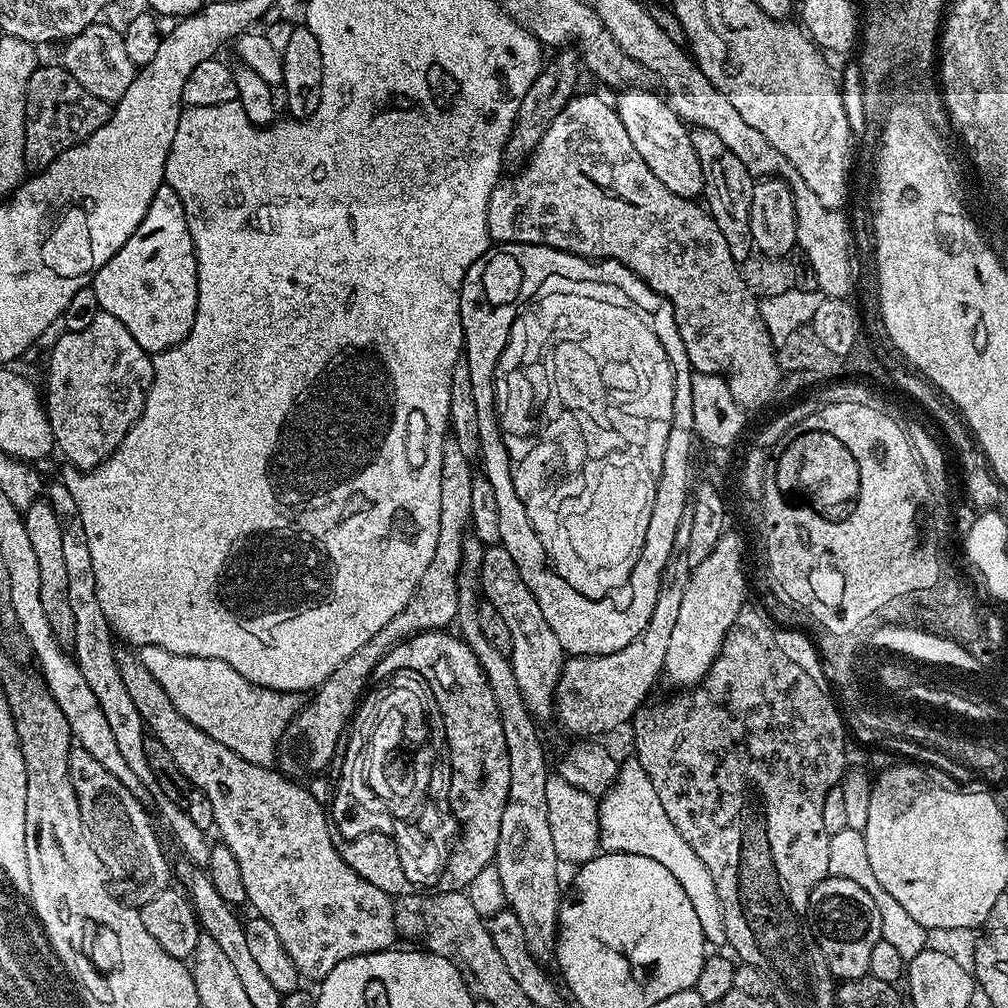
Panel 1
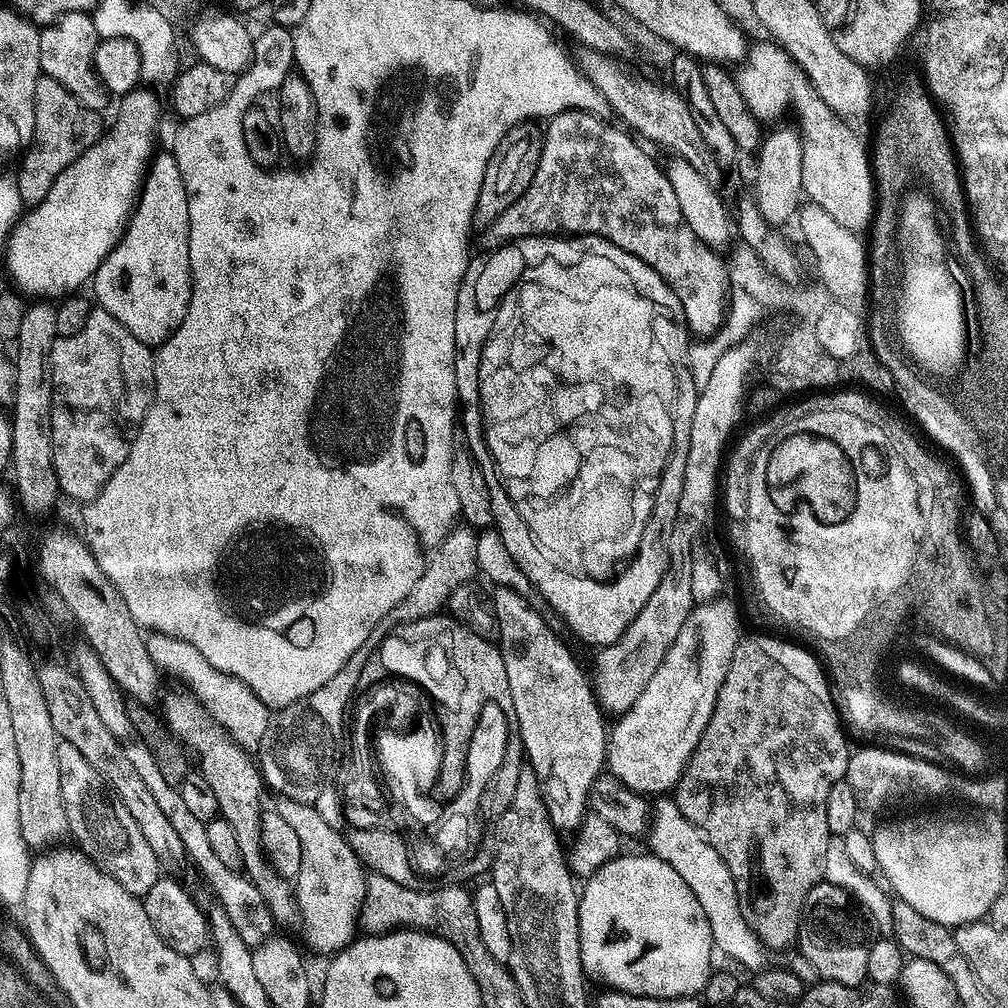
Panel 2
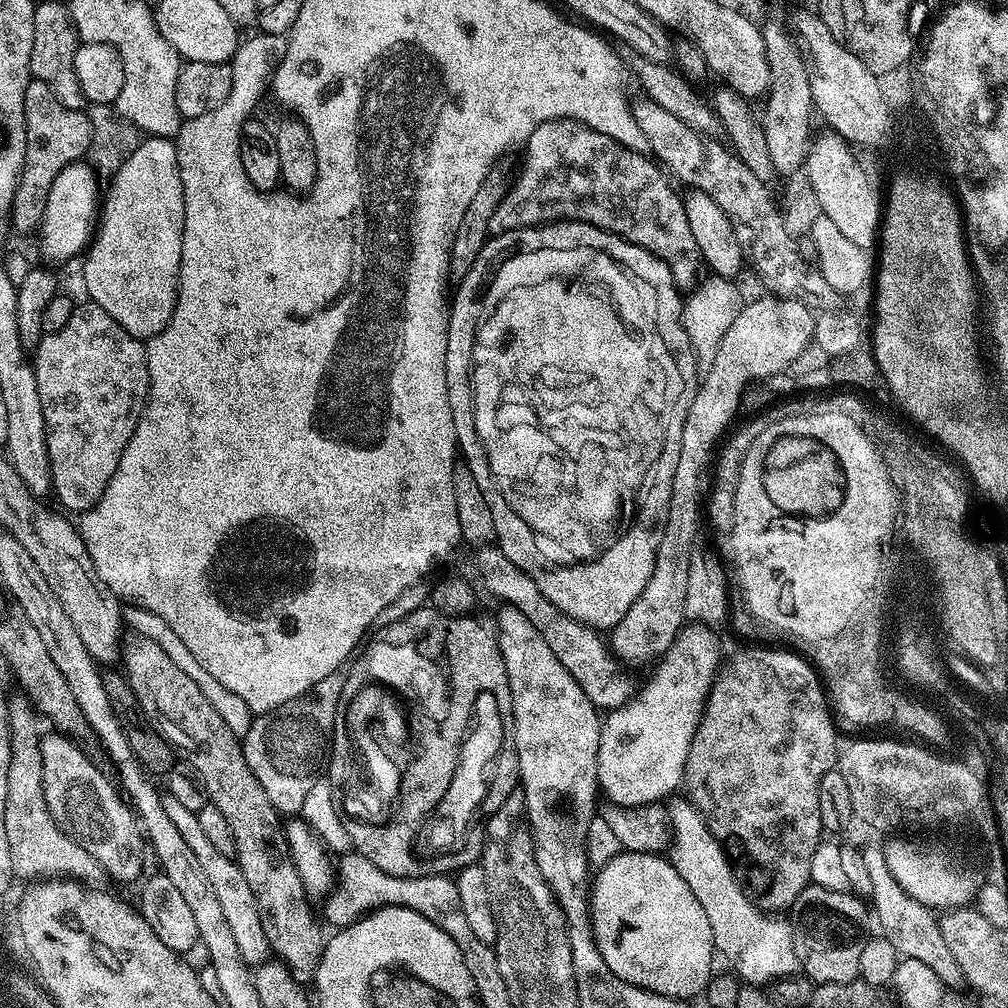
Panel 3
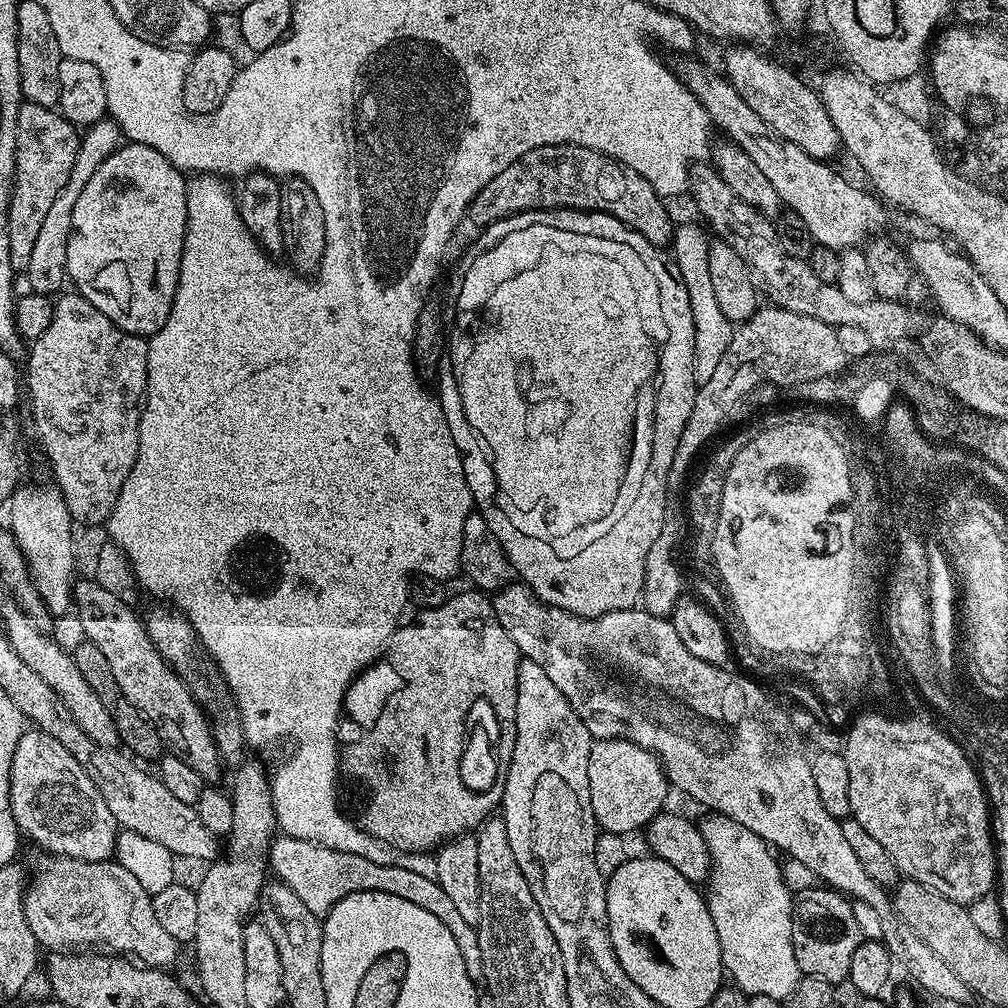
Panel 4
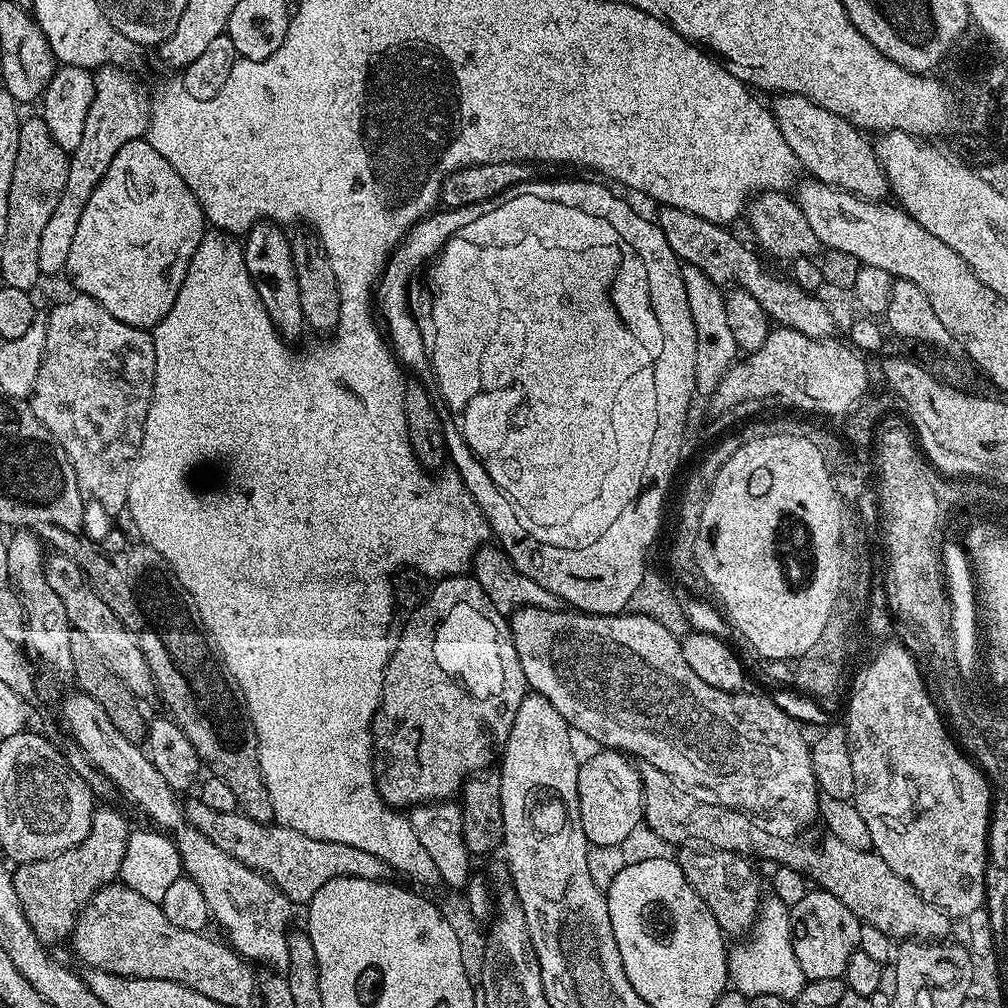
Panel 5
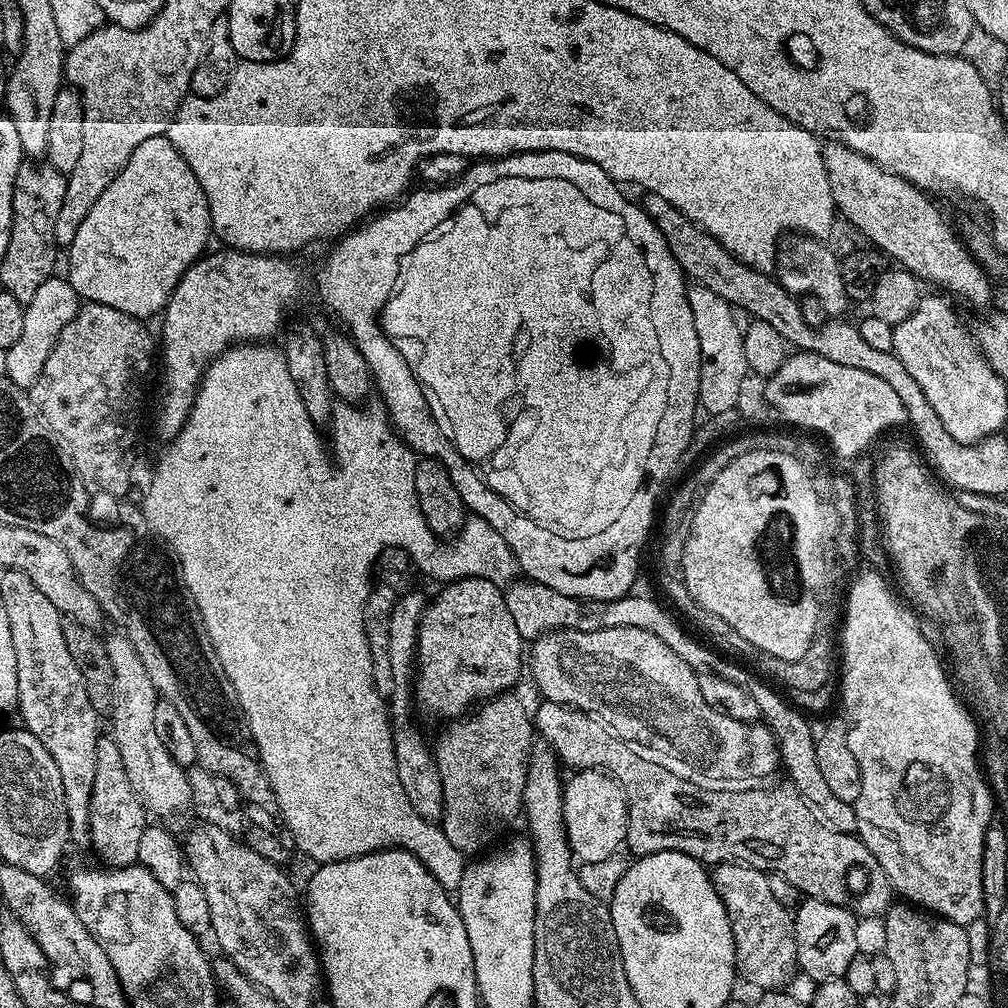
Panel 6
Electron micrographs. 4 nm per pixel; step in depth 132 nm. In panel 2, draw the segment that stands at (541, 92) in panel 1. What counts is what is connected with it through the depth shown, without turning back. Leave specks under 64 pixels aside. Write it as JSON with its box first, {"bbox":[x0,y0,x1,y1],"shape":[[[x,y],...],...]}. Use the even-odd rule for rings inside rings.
{"bbox":[472,122,544,229],"shape":[[[536,122],[515,124],[502,138],[502,142],[494,150],[486,166],[486,174],[482,178],[482,190],[478,190],[478,202],[474,206],[472,223],[477,229],[487,229],[502,214],[502,210],[514,206],[518,198],[530,186],[534,174],[538,170],[538,162],[544,145],[544,128]]]}

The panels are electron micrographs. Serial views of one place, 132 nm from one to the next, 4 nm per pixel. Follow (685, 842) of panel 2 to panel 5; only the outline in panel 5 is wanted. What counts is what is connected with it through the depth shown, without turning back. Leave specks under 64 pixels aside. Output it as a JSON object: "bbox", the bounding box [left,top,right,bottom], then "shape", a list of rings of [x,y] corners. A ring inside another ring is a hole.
{"bbox":[728,898,806,1001],"shape":[[[775,898],[765,899],[761,903],[760,914],[756,917],[750,939],[733,944],[736,945],[728,948],[728,979],[735,991],[749,998],[781,996],[784,1000],[795,1001],[806,981],[802,966],[798,966],[798,958],[794,954],[789,905]]]}

